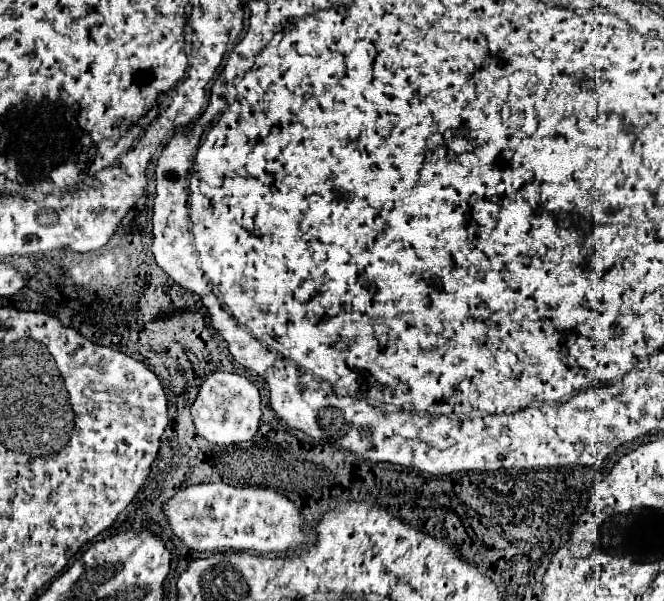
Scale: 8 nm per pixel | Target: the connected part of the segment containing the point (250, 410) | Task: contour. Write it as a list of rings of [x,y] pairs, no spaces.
[[[214,372],[204,378],[200,392],[192,404],[192,418],[196,432],[212,444],[238,444],[252,440],[260,428],[260,394],[258,388],[240,374]]]

